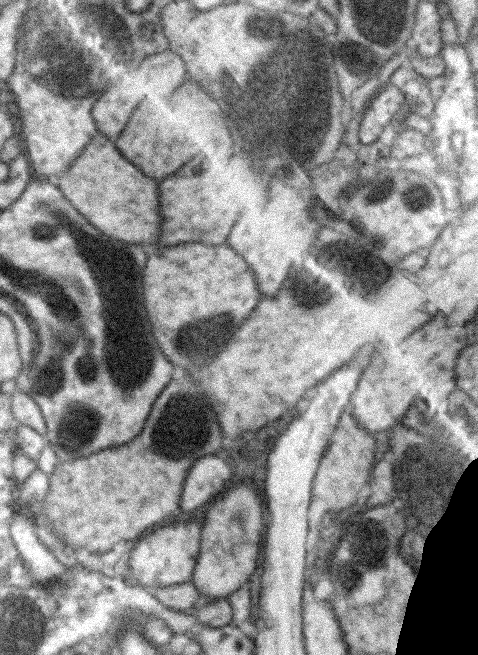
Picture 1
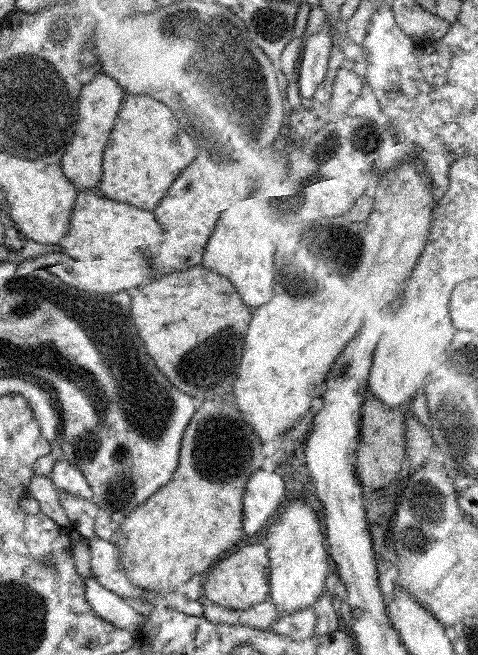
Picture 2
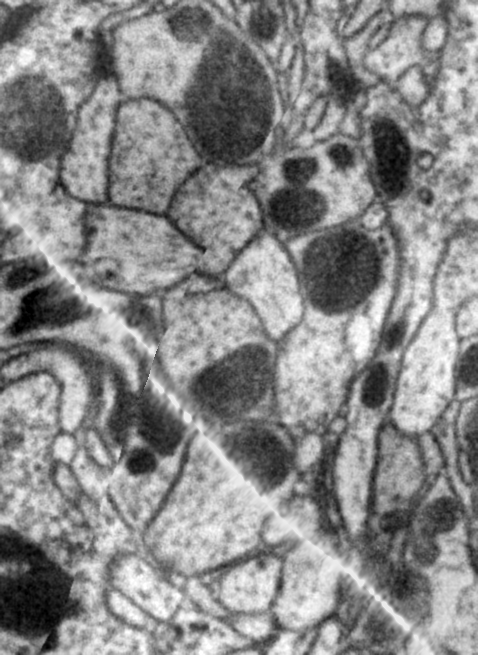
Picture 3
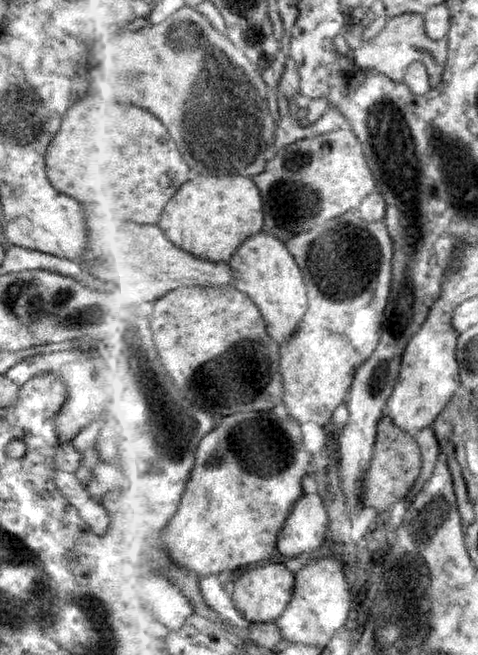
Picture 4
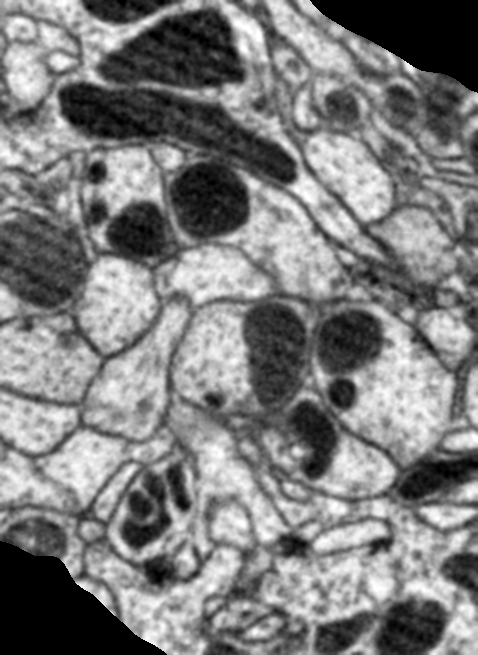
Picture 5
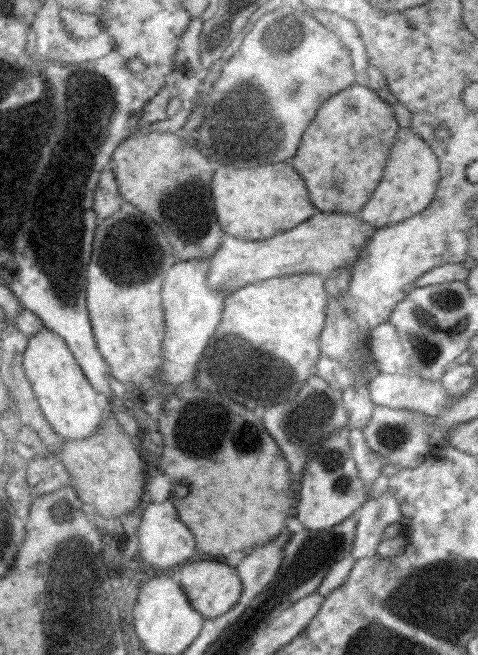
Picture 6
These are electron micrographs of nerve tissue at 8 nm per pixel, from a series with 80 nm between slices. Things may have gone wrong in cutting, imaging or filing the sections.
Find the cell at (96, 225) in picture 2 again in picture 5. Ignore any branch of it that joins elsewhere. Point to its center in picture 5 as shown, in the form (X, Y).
(130, 397)

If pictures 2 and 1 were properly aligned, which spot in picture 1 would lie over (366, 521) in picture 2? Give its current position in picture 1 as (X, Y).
(305, 539)

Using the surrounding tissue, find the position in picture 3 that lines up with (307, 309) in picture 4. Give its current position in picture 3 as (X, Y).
(308, 318)

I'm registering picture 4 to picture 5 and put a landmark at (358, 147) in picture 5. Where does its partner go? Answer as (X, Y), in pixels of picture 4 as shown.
(450, 380)

